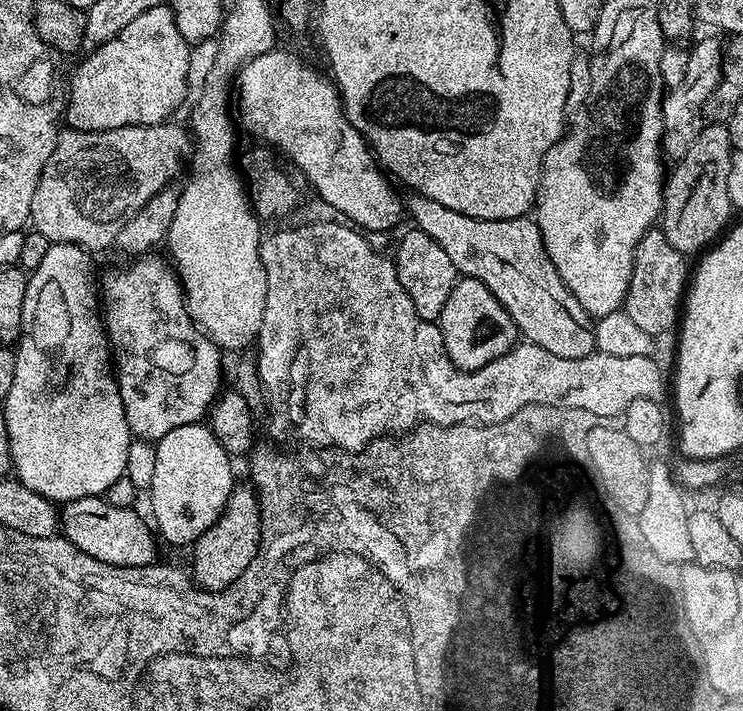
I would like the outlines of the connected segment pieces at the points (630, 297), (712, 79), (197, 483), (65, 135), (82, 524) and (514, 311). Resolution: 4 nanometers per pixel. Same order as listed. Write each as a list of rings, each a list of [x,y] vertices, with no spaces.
[[[662,230],[647,232],[636,247],[634,266],[630,274],[630,286],[622,310],[637,326],[646,330],[646,334],[650,334],[654,338],[660,338],[663,332],[670,331],[672,327],[673,331],[677,327],[678,317],[682,312],[682,301],[686,296],[686,285],[690,280],[690,264],[688,268],[688,264],[684,260],[687,260],[685,253],[674,250],[674,246],[670,246],[670,242]]]
[[[700,40],[693,47],[689,47],[687,49],[689,61],[686,65],[685,78],[678,86],[667,89],[662,108],[664,133],[660,142],[663,155],[669,161],[681,160],[686,154],[686,150],[690,150],[694,138],[698,138],[698,134],[704,129],[706,123],[704,103],[706,98],[710,98],[710,94],[714,92],[720,81],[724,65],[724,49],[725,45],[719,44],[716,40]]]
[[[204,422],[178,426],[178,430],[170,430],[170,434],[155,441],[155,445],[154,478],[150,489],[155,531],[172,544],[191,545],[224,513],[234,487],[233,461]]]
[[[165,122],[162,124],[135,124],[134,126],[126,126],[125,128],[115,128],[114,130],[106,130],[105,132],[83,132],[77,128],[68,128],[61,131],[60,137],[56,139],[54,146],[54,154],[50,154],[50,158],[46,162],[46,166],[40,175],[38,186],[34,190],[34,198],[32,199],[32,214],[30,217],[31,227],[38,234],[42,234],[49,242],[53,244],[77,244],[79,248],[87,250],[89,253],[97,254],[103,248],[111,249],[116,243],[116,235],[118,230],[122,230],[122,226],[126,226],[126,222],[130,222],[143,210],[153,198],[159,194],[163,188],[169,187],[172,179],[180,172],[180,163],[185,163],[186,157],[191,153],[194,147],[193,137],[190,135],[187,127],[179,128],[173,122]]]
[[[104,496],[78,498],[59,509],[62,535],[75,548],[82,550],[82,554],[90,554],[90,558],[98,562],[123,568],[146,566],[157,559],[158,536],[153,525],[147,519],[144,521],[136,511],[135,507],[114,506]]]
[[[415,194],[409,195],[409,197],[406,200],[406,212],[409,217],[412,215],[412,220],[416,223],[413,225],[419,231],[430,234],[430,238],[434,238],[434,242],[438,242],[438,246],[442,246],[442,250],[446,250],[446,255],[450,257],[450,262],[454,262],[456,271],[461,277],[480,280],[487,286],[490,294],[494,294],[494,298],[498,298],[498,302],[502,302],[502,306],[510,314],[510,318],[514,318],[519,335],[527,343],[542,346],[542,350],[550,350],[550,354],[558,354],[558,358],[586,358],[591,352],[596,351],[596,329],[593,317],[589,316],[585,308],[580,305],[578,298],[574,298],[574,294],[570,294],[570,290],[562,282],[558,270],[554,270],[554,262],[550,262],[550,254],[546,254],[546,246],[542,242],[540,227],[536,225],[535,219],[523,215],[518,218],[506,218],[505,220],[479,220],[478,218],[470,218],[466,214],[458,214],[458,210],[444,208],[442,202],[434,202],[434,198],[426,198]]]

